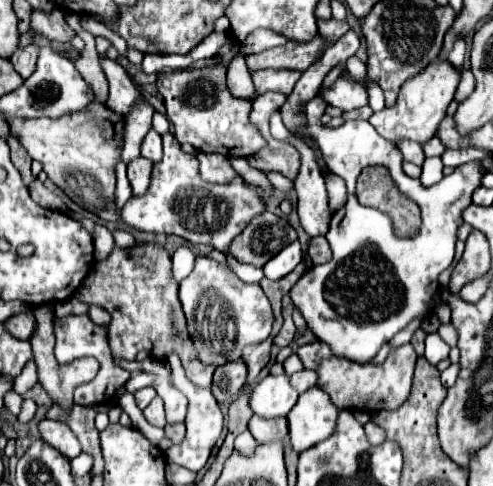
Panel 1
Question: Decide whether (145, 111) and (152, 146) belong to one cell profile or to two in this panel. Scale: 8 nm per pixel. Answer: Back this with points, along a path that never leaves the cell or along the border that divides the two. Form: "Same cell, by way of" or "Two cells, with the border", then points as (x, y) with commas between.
Two cells, with the border (141, 155), (142, 142), (144, 141), (146, 134), (153, 127)

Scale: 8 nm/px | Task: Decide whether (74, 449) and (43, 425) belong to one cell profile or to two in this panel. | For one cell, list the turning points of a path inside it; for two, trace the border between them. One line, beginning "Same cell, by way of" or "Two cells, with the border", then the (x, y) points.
Same cell, by way of (56, 438)

